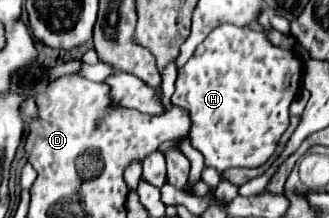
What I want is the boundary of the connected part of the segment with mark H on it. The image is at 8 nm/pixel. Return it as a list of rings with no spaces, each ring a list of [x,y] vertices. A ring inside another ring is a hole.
[[[232,24],[214,28],[184,64],[184,68],[180,68],[176,92],[172,96],[174,106],[182,106],[190,112],[192,130],[188,136],[192,146],[204,154],[206,166],[216,168],[218,172],[234,168],[232,164],[244,164],[240,168],[262,166],[274,154],[280,136],[288,128],[288,106],[300,90],[302,70],[304,64],[298,56],[294,56],[292,50],[270,46],[268,40],[258,32]]]

